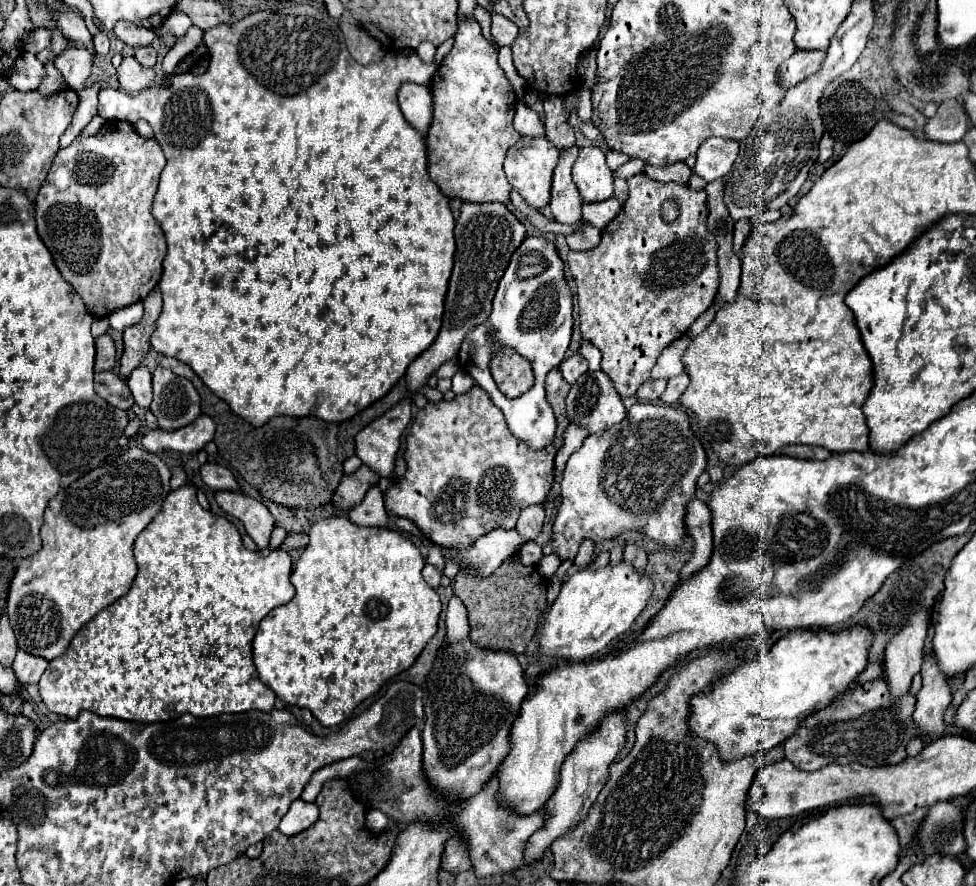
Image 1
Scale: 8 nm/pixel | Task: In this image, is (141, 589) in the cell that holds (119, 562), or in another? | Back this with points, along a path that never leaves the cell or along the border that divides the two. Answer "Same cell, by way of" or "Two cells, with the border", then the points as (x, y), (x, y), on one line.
Two cells, with the border (94, 618), (104, 608), (107, 608), (118, 598), (121, 598), (130, 591), (137, 574), (133, 545), (136, 538), (153, 519)

